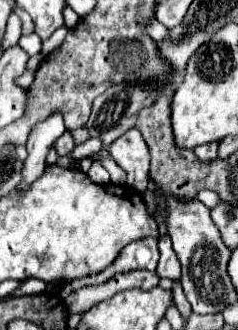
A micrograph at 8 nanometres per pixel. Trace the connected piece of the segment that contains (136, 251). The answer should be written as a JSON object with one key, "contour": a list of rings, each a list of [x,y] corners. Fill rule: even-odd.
{"contour":[[[144,237],[140,241],[134,241],[134,243],[126,245],[114,265],[106,267],[98,275],[92,275],[92,277],[86,277],[86,279],[76,279],[76,283],[100,285],[100,283],[108,281],[116,273],[124,273],[124,271],[132,271],[132,269],[154,271],[156,263],[158,263],[158,239]]]}

